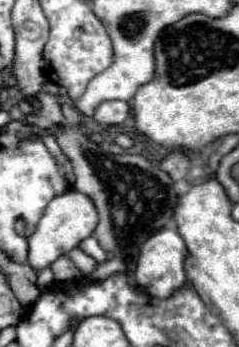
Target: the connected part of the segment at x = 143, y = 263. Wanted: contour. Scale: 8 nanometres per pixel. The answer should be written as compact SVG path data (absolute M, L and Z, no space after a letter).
M171 228L157 230L157 234L153 234L153 238L149 238L149 242L145 242L145 246L141 248L141 258L135 270L137 284L155 298L171 298L177 290L187 286L187 274L185 274L187 256L189 256L187 246L177 232L173 232Z

